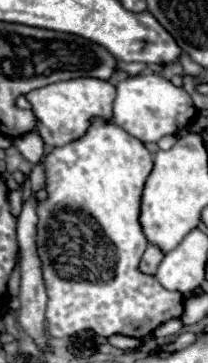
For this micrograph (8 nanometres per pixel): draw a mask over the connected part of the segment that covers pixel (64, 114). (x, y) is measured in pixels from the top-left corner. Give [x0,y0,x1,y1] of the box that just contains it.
[24,77,116,147]

